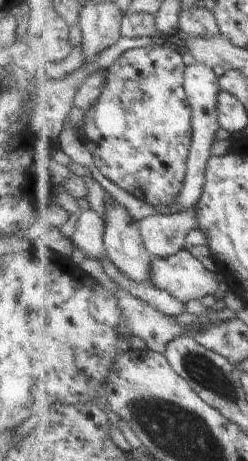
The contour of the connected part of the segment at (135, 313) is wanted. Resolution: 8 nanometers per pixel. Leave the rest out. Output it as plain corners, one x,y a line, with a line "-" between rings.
118,286
115,294
126,318
117,328
121,338
131,333
141,338
147,344
147,348
155,353
165,354
168,343
183,334
184,326
173,322
173,317
135,298
122,287

